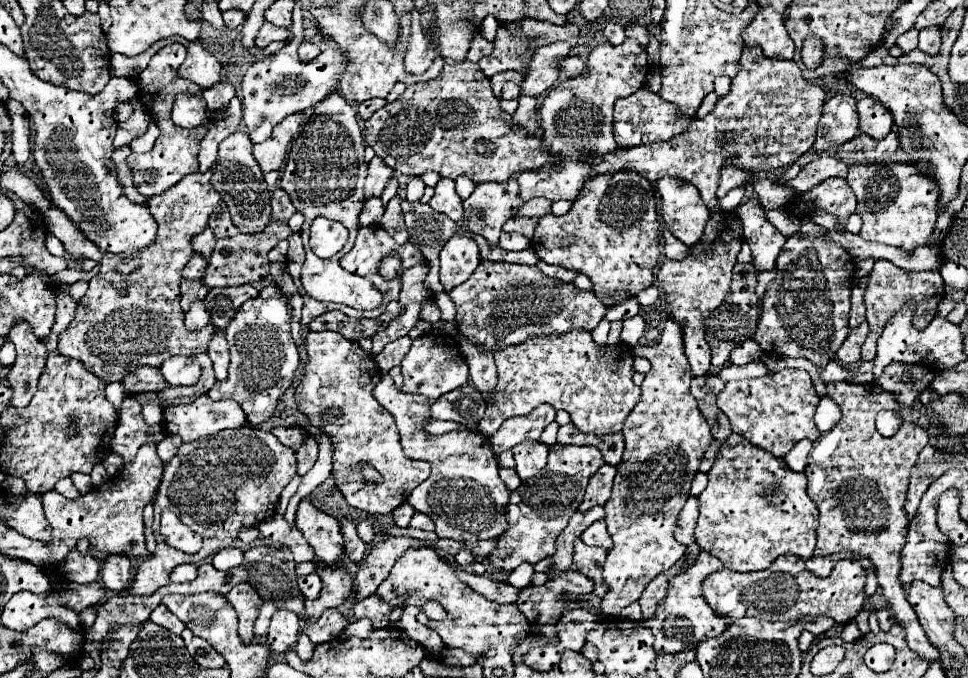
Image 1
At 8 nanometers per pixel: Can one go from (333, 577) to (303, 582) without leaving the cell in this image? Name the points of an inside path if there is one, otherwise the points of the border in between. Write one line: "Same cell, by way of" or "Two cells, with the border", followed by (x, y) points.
Two cells, with the border (307, 600), (315, 601), (320, 596), (320, 592), (322, 590), (322, 581), (320, 578), (316, 577), (316, 574), (314, 573)

